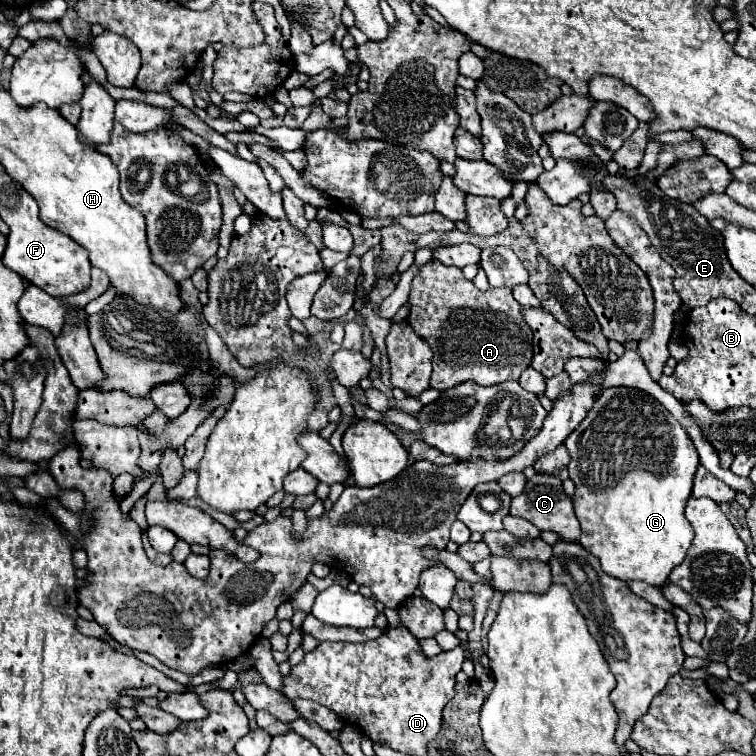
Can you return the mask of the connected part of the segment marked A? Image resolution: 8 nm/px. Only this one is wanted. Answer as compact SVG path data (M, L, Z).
M427 262L411 282L409 304L411 304L411 314L407 322L433 350L433 376L431 376L433 388L449 390L467 380L479 386L495 386L505 380L519 380L521 372L531 366L533 334L527 322L523 320L521 306L513 298L511 290L487 288L481 292L471 280L465 280L459 268L453 268L453 266L447 268L447 266L441 266L441 262L439 264Z

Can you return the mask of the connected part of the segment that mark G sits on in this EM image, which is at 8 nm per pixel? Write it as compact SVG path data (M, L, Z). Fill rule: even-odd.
M607 388L583 422L567 436L565 448L571 456L569 478L575 482L575 514L581 522L579 544L601 560L605 574L623 582L643 580L649 586L663 588L671 570L687 556L695 536L683 510L691 496L699 456L683 426L649 394L635 388Z

